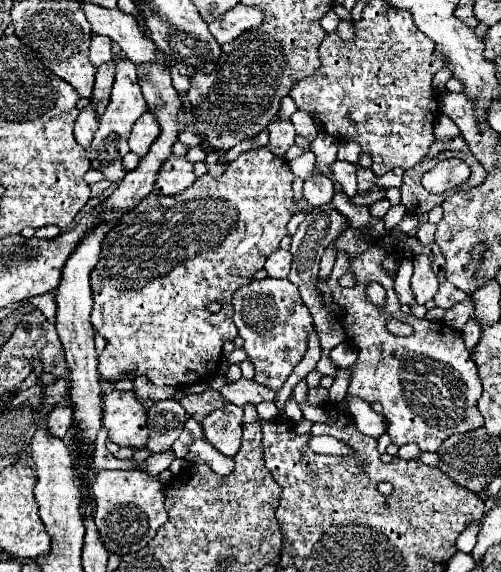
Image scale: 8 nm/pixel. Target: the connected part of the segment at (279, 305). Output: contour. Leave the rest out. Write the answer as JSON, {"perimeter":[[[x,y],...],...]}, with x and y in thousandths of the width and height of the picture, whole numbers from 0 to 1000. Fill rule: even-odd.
{"perimeter":[[[573,486],[505,490],[469,510],[461,531],[469,538],[465,559],[477,573],[477,587],[489,594],[485,608],[509,640],[509,664],[533,678],[557,682],[609,622],[613,594],[625,580],[625,556],[601,528],[597,507]]]}

